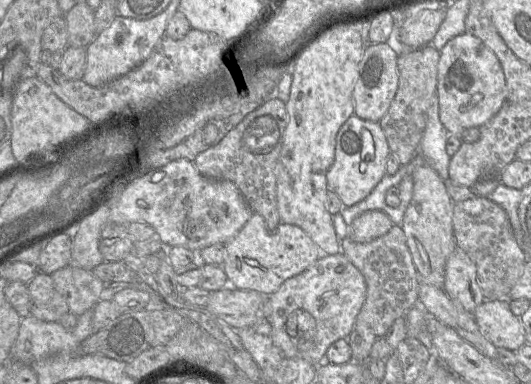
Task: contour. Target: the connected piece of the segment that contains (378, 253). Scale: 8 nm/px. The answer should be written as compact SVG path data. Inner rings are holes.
M393 225L387 234L370 242L359 243L347 236L341 241L341 250L361 272L366 282L366 298L356 317L355 326L368 326L377 337L384 337L393 322L397 318L405 316L419 297L421 281L407 246L405 233L401 226Z

